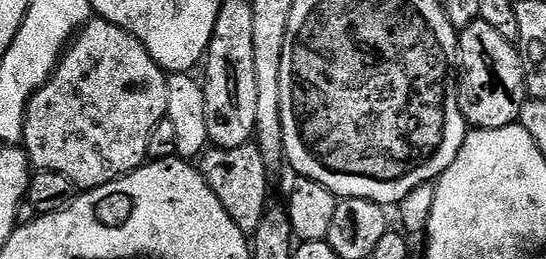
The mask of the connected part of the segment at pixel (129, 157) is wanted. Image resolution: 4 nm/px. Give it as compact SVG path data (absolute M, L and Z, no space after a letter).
M92 18L90 23L79 28L73 42L64 50L59 66L55 68L51 78L27 103L27 112L23 118L22 150L25 152L32 168L61 173L65 177L69 177L69 181L73 181L73 185L80 192L92 191L101 185L109 185L113 181L117 181L122 175L136 171L138 167L148 162L149 133L153 133L153 129L157 129L159 122L167 118L166 95L167 75L155 64L153 57L149 57L145 45L141 45L141 41L137 41L137 37L133 37L125 29L121 29L104 19Z

